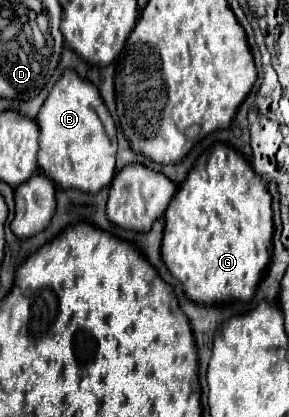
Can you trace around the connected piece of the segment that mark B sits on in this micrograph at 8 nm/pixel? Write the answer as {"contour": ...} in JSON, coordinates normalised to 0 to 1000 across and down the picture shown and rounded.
{"contour":[[[225,168],[149,245],[121,293],[142,312],[135,408],[170,432],[211,451],[260,451],[308,465],[336,465],[384,441],[405,369],[398,293],[315,197],[287,192],[260,168]]]}

